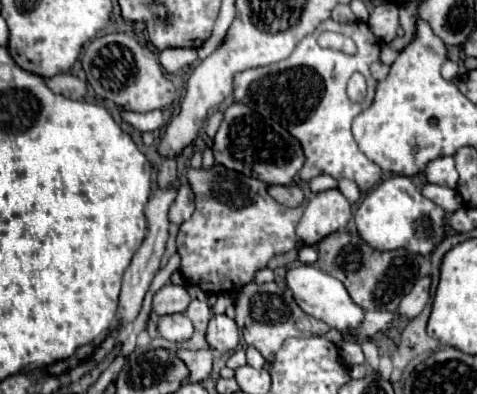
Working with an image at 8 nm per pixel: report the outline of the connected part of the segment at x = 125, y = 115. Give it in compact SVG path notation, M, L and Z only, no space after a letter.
M118 107L122 119L132 125L134 129L138 129L140 133L146 131L156 131L162 127L162 113L160 111L148 111L148 113L136 113L136 111L126 111L122 107Z

